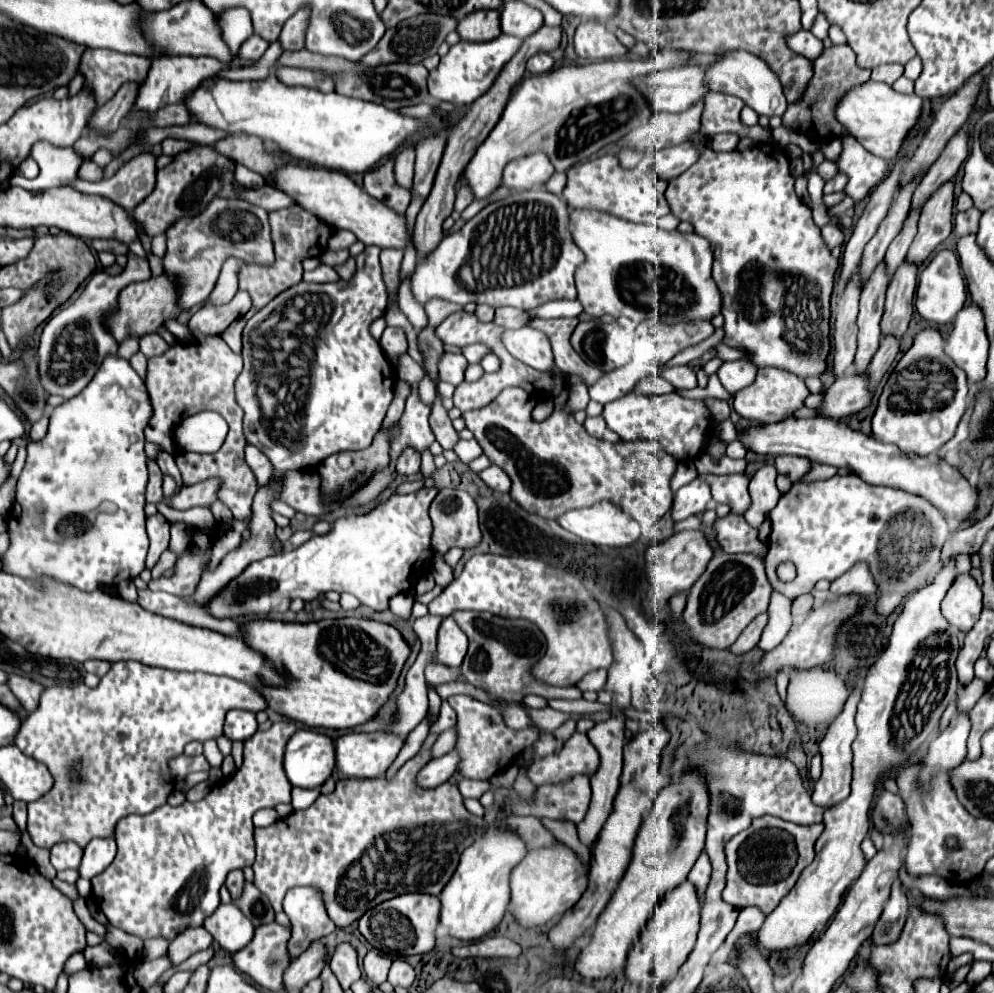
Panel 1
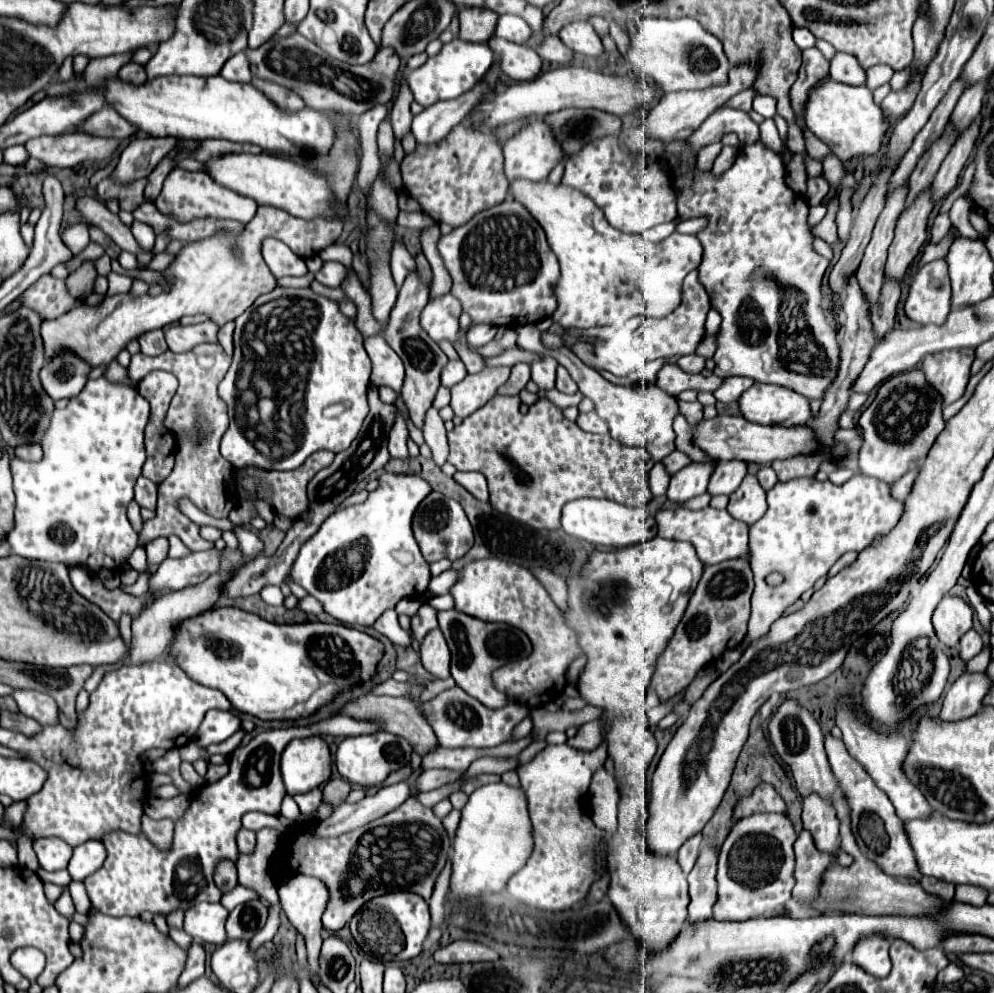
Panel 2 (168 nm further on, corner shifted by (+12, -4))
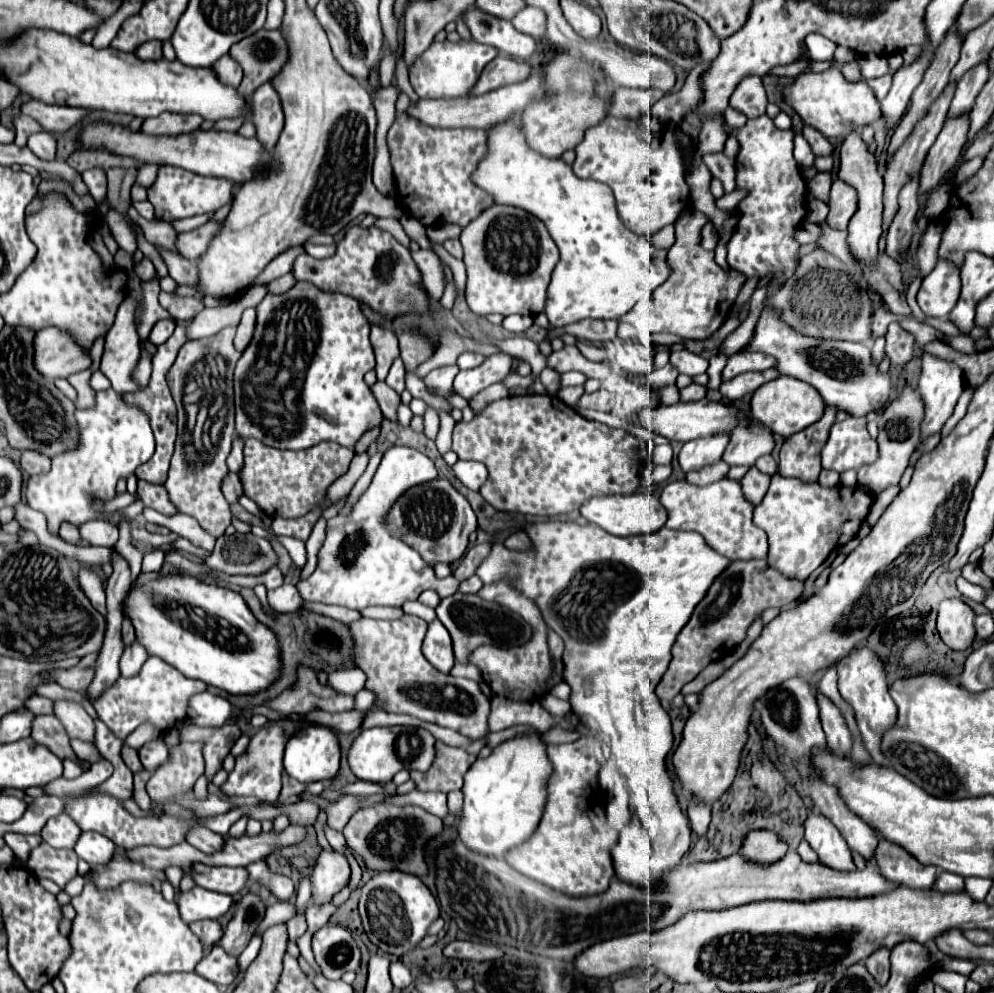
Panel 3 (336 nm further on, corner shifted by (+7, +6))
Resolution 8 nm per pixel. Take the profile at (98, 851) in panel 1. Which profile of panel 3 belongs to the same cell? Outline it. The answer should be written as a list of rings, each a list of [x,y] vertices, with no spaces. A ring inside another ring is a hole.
[[[81,833],[79,841],[75,843],[75,853],[85,859],[89,865],[105,865],[113,859],[115,843],[103,837],[101,833]]]

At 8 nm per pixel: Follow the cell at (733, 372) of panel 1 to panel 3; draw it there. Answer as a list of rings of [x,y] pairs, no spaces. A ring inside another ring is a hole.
[[[765,369],[765,371],[749,371],[749,373],[741,373],[729,381],[723,381],[719,391],[723,397],[727,399],[741,399],[747,393],[753,393],[755,389],[759,389],[761,385],[777,379],[781,373],[777,373],[777,369]]]

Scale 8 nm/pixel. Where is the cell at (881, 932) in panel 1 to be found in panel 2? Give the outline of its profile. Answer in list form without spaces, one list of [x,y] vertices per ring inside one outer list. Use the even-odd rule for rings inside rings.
[[[866,935],[852,951],[854,963],[876,977],[886,977],[890,973],[890,943],[892,939],[884,939],[884,935]]]

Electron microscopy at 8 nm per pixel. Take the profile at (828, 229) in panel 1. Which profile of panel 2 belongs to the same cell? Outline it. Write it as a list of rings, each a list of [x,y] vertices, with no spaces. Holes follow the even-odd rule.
[[[834,197],[826,207],[828,207],[828,213],[826,213],[826,217],[818,225],[814,225],[812,235],[832,245],[838,239],[838,235],[836,235],[836,223],[834,223],[834,217],[836,217],[836,211],[838,211],[838,199]]]

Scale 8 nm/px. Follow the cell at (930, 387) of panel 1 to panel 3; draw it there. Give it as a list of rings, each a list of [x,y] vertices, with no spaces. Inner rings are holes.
[[[907,385],[903,389],[901,397],[895,399],[891,405],[887,405],[879,413],[879,437],[877,437],[879,459],[873,465],[865,465],[857,471],[857,487],[871,493],[871,497],[877,497],[889,485],[899,483],[899,479],[901,479],[901,475],[909,463],[911,453],[917,449],[917,443],[921,437],[921,431],[919,431],[921,419],[923,419],[923,403],[919,399],[919,393],[917,393],[917,389]]]

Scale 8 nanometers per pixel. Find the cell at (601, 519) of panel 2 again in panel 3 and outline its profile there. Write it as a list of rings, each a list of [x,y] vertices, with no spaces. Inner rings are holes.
[[[633,493],[633,495],[607,495],[607,497],[593,497],[581,507],[581,515],[603,527],[607,533],[613,535],[645,535],[659,531],[667,521],[667,509],[653,493]]]

